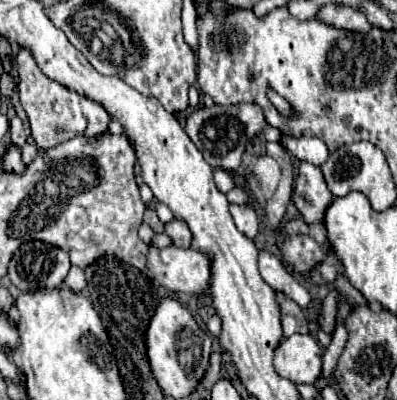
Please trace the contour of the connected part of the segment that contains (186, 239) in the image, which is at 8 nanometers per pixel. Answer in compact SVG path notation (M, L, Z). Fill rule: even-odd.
M172 220L164 226L164 232L172 238L172 244L178 246L178 248L190 248L190 240L192 240L192 234L190 230L186 228L184 222L178 222L178 220Z

